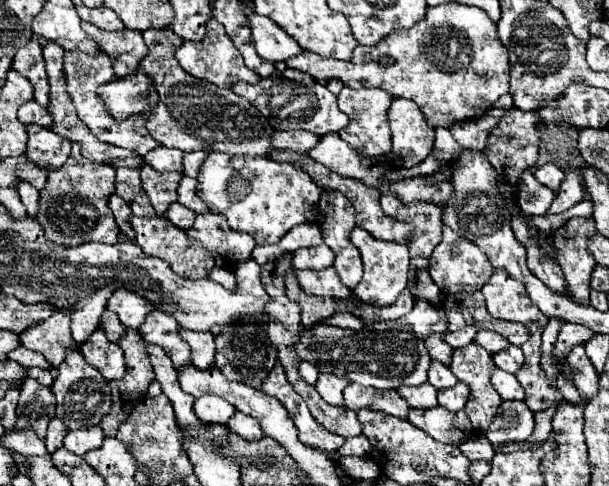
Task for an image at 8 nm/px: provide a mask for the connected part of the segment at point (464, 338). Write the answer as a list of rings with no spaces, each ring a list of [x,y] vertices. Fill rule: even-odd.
[[[465,326],[465,328],[457,330],[457,332],[447,332],[445,334],[445,342],[451,344],[453,348],[463,348],[463,346],[467,346],[467,344],[471,344],[475,340],[477,332],[479,332],[479,328]]]

